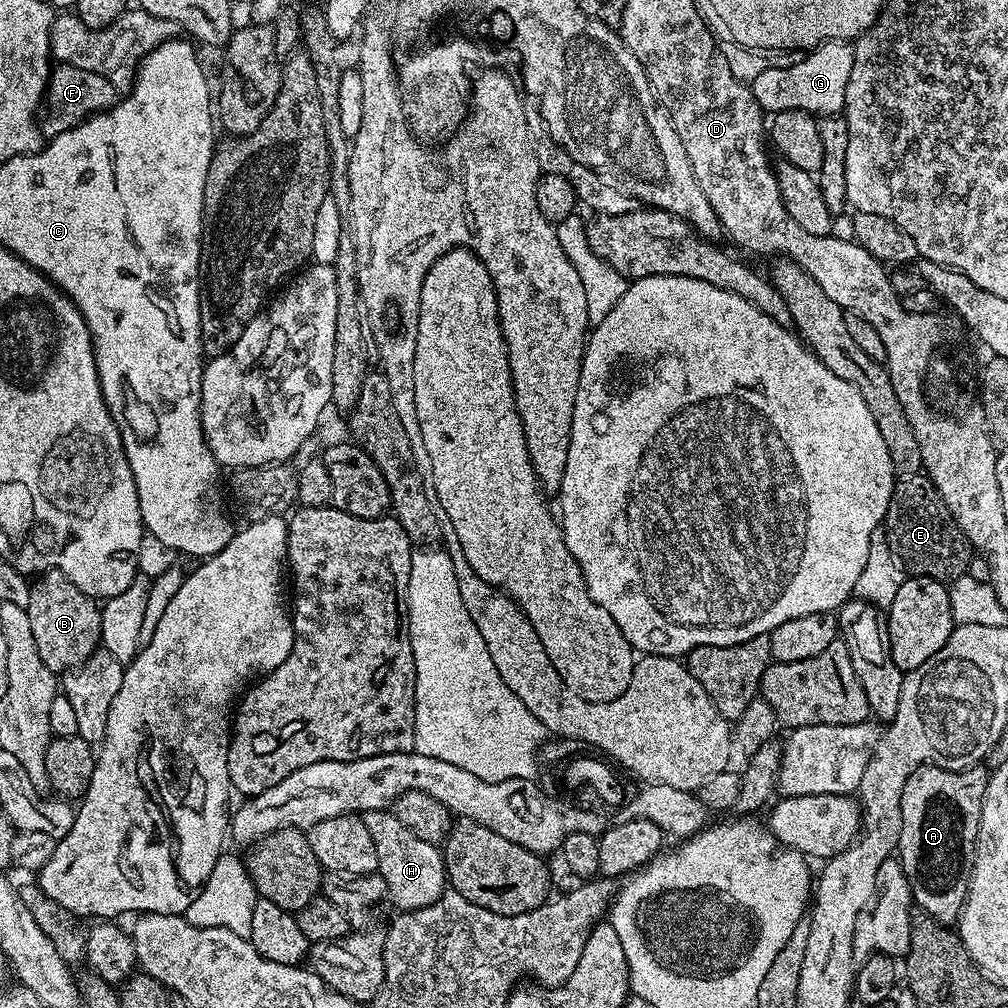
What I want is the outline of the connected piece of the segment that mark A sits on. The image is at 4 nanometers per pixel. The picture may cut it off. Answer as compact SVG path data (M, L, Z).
M923 764L916 768L902 790L902 834L898 859L912 887L915 907L921 908L940 924L955 925L968 896L968 877L972 871L972 854L976 850L976 835L982 814L982 798L990 772L987 767L977 766L962 770L946 770L937 764Z

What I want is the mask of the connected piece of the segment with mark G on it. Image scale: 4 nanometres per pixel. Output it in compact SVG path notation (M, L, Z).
M825 40L816 45L798 62L798 66L762 70L750 85L758 106L765 113L782 110L802 110L813 116L835 116L843 113L846 102L846 82L854 66L854 47L842 40Z

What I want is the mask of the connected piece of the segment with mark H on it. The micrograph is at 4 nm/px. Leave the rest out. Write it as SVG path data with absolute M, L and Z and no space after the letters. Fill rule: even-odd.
M391 810L365 812L362 816L370 838L374 838L374 850L378 850L378 874L386 882L389 901L402 912L413 912L422 906L438 902L446 890L444 857L441 849L430 842L422 842L418 834L410 834Z

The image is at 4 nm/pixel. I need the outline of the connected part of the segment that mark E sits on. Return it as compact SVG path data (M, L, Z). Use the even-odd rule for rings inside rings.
M919 472L897 479L895 487L892 488L890 506L887 507L882 527L891 554L907 575L930 577L940 583L948 584L967 573L974 554L971 544L962 534L958 524L954 522L944 499L938 495L927 475Z

